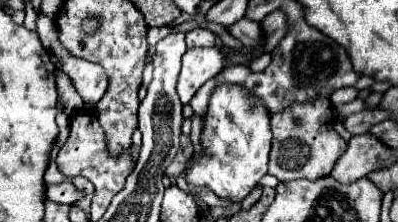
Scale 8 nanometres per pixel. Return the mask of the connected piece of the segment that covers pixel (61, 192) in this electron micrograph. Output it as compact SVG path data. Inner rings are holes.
M62 182L60 184L49 184L47 186L47 198L55 200L57 204L72 205L77 199L77 190L71 182Z

